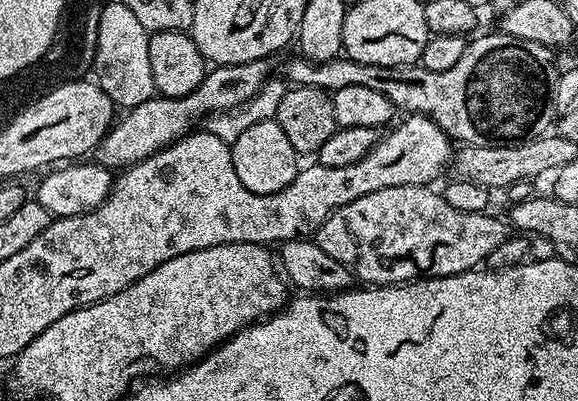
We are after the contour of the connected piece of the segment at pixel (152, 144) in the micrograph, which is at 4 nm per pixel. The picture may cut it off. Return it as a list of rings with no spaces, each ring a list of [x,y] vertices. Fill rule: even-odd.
[[[259,59],[242,65],[216,65],[188,96],[180,99],[153,97],[150,101],[142,101],[142,105],[127,108],[121,114],[124,116],[121,119],[119,116],[109,127],[104,140],[96,148],[95,162],[109,169],[131,167],[132,164],[166,149],[185,135],[191,135],[209,117],[235,112],[250,102],[261,87],[269,82],[268,74],[272,71],[270,64],[268,59]]]

